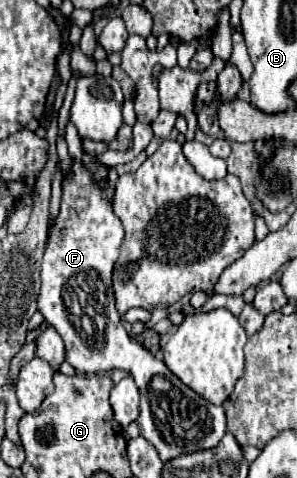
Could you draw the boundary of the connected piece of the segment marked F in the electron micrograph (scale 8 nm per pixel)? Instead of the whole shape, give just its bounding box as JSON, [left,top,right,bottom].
[39,161,225,461]

